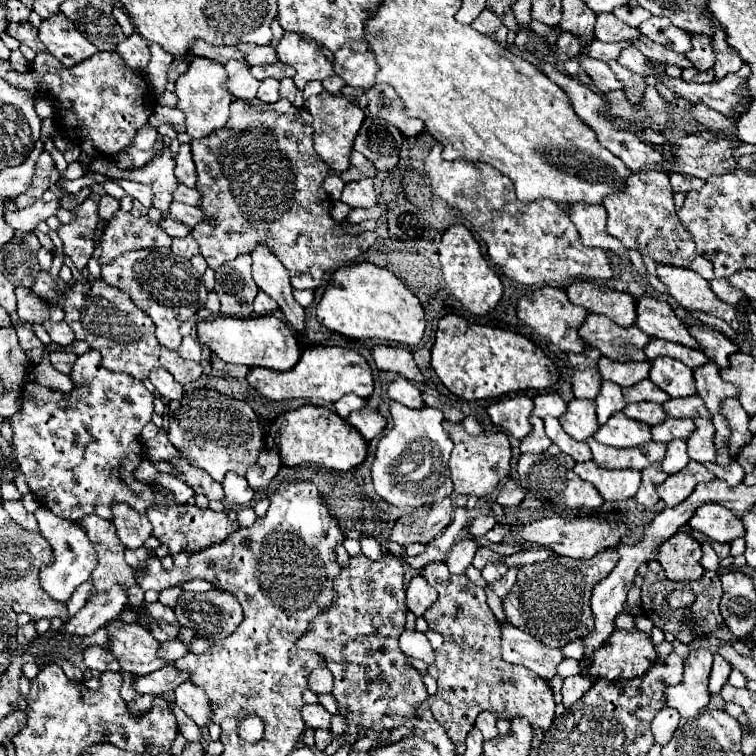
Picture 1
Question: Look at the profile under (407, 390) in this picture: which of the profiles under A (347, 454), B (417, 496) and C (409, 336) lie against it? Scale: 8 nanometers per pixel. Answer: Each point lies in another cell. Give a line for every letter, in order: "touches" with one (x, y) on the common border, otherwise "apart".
A: apart
B: touches (407, 406)
C: apart

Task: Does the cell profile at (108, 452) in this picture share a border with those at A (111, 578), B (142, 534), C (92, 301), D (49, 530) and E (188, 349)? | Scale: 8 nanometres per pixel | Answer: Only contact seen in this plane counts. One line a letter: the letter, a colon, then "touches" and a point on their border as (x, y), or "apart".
A: touches (96, 515)
B: touches (124, 503)
C: touches (111, 369)
D: touches (57, 515)
E: apart

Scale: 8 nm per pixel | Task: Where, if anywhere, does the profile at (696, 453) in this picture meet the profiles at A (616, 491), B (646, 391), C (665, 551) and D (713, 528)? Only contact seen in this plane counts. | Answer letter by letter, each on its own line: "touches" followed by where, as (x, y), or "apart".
A: apart
B: apart
C: apart
D: apart

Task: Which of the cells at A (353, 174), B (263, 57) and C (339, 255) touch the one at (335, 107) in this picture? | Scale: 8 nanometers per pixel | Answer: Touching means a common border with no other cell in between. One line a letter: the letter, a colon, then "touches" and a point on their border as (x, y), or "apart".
A: touches (349, 162)
B: apart
C: touches (313, 143)

